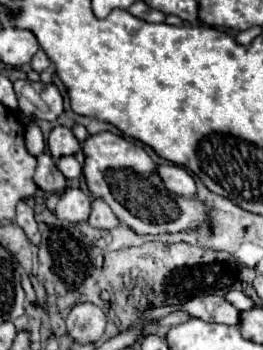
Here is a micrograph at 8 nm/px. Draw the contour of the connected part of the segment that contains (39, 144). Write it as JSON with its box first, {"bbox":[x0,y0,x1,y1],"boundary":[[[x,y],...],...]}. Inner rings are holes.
{"bbox":[24,123,44,155],"boundary":[[[28,123],[24,139],[26,139],[26,147],[32,155],[40,155],[44,151],[44,137],[42,137],[42,131],[36,123]]]}

